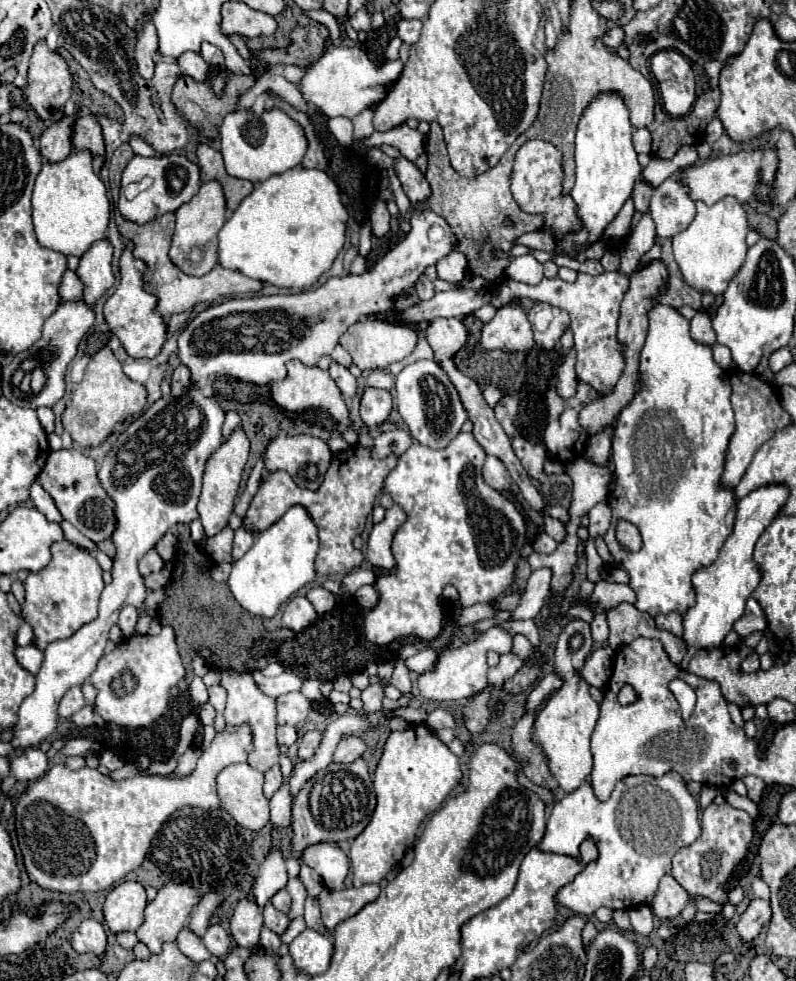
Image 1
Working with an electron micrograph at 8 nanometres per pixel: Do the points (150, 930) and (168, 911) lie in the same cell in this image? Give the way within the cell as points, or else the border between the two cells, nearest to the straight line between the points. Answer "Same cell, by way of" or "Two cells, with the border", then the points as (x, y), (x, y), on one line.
Same cell, by way of (163, 924)

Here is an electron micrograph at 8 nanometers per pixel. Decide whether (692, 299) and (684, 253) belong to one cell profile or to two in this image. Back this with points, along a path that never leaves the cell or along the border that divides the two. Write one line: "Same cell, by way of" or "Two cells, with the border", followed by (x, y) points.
Two cells, with the border (671, 239), (674, 258), (680, 267), (684, 282), (698, 290), (698, 292), (703, 293)

